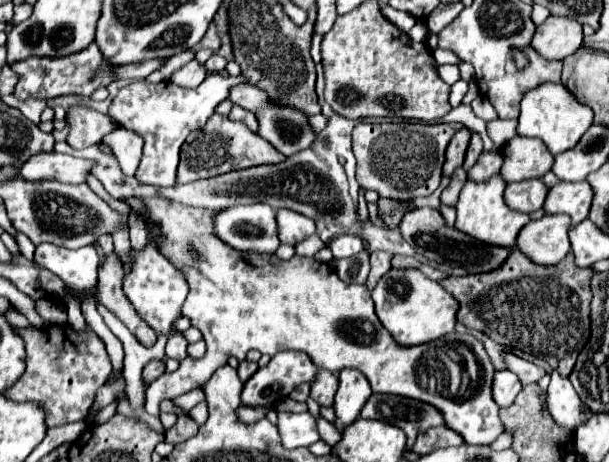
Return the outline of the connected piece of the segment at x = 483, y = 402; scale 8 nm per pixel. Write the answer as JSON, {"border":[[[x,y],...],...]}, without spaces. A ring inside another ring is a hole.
{"border":[[[143,199],[149,207],[151,219],[157,221],[165,233],[165,239],[157,239],[161,251],[173,265],[177,265],[187,281],[189,281],[189,297],[183,305],[185,317],[191,319],[193,327],[201,329],[203,339],[207,343],[207,353],[201,359],[190,360],[187,356],[181,361],[177,371],[165,373],[155,379],[147,387],[147,403],[145,411],[159,417],[159,403],[163,399],[175,399],[195,387],[201,387],[209,377],[225,365],[229,357],[237,357],[239,361],[245,359],[249,349],[259,349],[261,353],[275,355],[279,351],[303,351],[311,357],[317,367],[329,369],[339,373],[341,369],[357,369],[361,371],[369,383],[373,393],[393,393],[403,397],[413,397],[421,401],[429,401],[437,405],[445,417],[445,425],[451,425],[457,433],[465,437],[469,445],[491,445],[501,433],[503,425],[499,421],[499,407],[491,399],[491,381],[493,381],[493,365],[483,349],[483,345],[473,335],[449,333],[439,337],[437,341],[417,345],[413,349],[401,349],[391,337],[385,327],[379,325],[379,319],[373,309],[373,299],[367,293],[365,285],[347,285],[337,277],[337,271],[327,265],[319,263],[311,257],[293,255],[289,261],[281,261],[277,255],[255,255],[255,253],[237,253],[223,245],[219,237],[213,237],[213,213],[211,209],[197,209],[187,205],[177,205],[165,199]],[[369,321],[375,327],[375,335],[367,337],[359,331],[361,323]]]}

